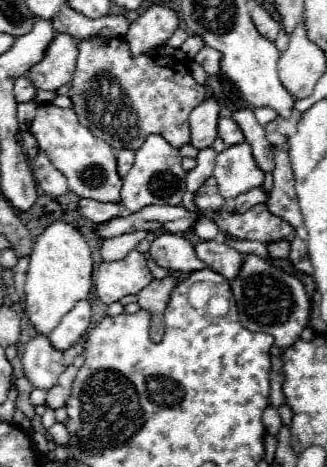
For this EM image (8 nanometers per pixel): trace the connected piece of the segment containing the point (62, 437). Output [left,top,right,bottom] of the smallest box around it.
[46,423,70,445]

